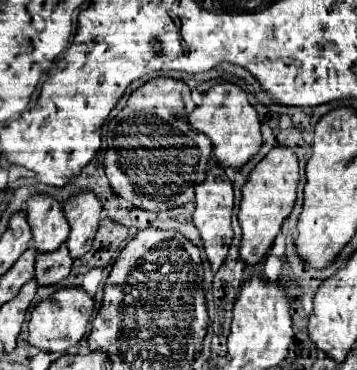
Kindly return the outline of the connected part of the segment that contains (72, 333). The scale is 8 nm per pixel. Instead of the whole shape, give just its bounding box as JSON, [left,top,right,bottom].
[27,287,95,353]

